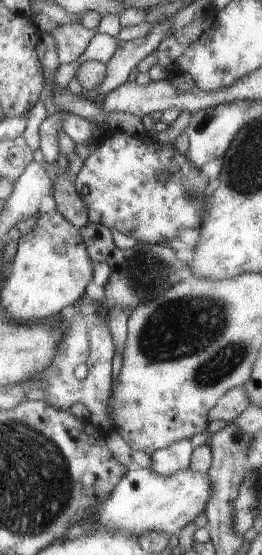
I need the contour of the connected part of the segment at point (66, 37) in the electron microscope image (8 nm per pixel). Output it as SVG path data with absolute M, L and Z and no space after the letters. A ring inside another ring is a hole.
M79 23L59 24L62 27L47 34L56 43L59 64L74 62L86 48L88 41L94 36L94 30L88 30Z

